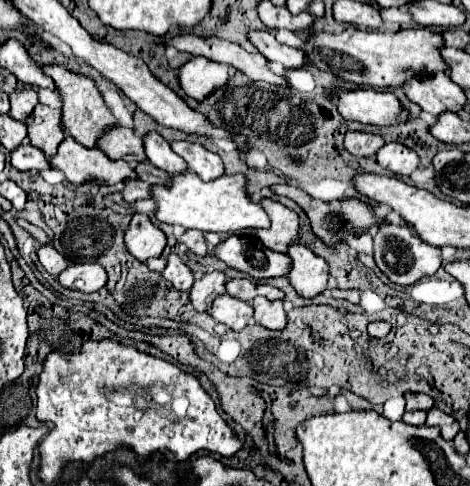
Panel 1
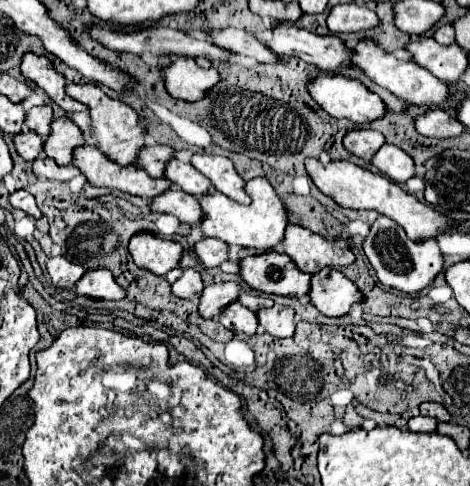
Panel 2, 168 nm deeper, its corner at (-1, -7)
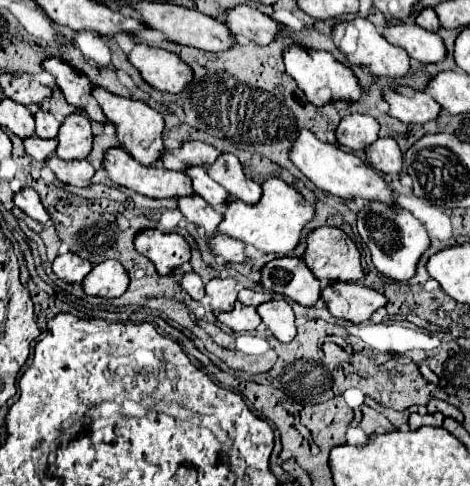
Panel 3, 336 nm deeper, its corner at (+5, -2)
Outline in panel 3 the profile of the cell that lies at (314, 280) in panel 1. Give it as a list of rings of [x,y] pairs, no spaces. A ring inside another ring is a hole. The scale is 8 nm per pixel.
[[[329,282],[321,290],[321,300],[335,318],[349,320],[353,324],[365,322],[377,308],[387,304],[387,298],[359,282]]]

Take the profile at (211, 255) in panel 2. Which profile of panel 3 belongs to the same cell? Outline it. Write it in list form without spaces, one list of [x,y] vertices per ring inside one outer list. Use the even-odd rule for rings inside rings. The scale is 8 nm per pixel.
[[[215,234],[213,238],[209,238],[209,250],[215,256],[221,256],[225,262],[243,262],[245,260],[243,242],[233,240],[225,234]]]

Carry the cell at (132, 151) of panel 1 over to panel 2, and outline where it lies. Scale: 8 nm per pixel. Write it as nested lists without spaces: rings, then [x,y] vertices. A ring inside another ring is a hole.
[[[153,145],[153,147],[145,147],[139,153],[137,165],[141,165],[151,177],[163,177],[167,163],[173,159],[175,149],[169,145]]]

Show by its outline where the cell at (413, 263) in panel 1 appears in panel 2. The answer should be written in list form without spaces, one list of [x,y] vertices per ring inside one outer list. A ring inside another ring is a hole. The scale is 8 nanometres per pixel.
[[[379,215],[375,223],[371,225],[371,231],[367,239],[363,241],[363,251],[369,257],[377,279],[393,289],[399,289],[403,293],[417,293],[425,289],[435,275],[443,267],[443,257],[437,247],[435,239],[423,239],[423,241],[411,241],[407,239],[403,227],[399,227],[395,221],[391,221],[385,215]]]

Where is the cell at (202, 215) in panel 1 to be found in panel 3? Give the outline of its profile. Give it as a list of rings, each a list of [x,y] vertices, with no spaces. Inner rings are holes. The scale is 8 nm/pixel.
[[[269,178],[261,184],[261,200],[253,206],[231,198],[223,206],[223,220],[217,226],[217,232],[227,234],[243,244],[251,244],[261,252],[275,252],[279,256],[289,254],[303,238],[305,224],[313,218],[313,206],[281,178]]]

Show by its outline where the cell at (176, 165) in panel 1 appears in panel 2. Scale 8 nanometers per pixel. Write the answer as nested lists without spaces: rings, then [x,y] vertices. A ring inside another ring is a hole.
[[[173,159],[171,163],[167,163],[167,169],[165,169],[165,177],[179,189],[195,195],[195,197],[201,197],[201,195],[207,195],[211,191],[215,191],[213,183],[201,175],[191,163],[181,163],[177,159]]]

